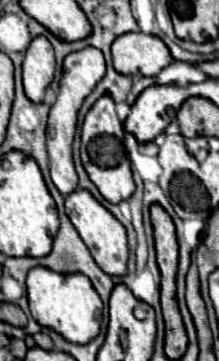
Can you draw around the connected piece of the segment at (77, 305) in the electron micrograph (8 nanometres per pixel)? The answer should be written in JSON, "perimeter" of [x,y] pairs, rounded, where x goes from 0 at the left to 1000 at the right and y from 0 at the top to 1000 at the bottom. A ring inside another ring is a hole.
{"perimeter":[[[164,740],[128,756],[119,792],[137,867],[174,900],[256,917],[301,945],[356,950],[356,956],[393,956],[447,928],[470,839],[393,762],[365,762],[365,756],[274,762],[228,745]]]}

